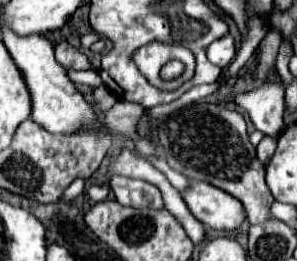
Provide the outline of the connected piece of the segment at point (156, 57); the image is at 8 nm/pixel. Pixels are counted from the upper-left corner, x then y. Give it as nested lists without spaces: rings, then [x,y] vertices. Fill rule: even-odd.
[[[152,42],[152,44],[146,44],[144,48],[138,48],[132,54],[132,60],[138,66],[138,70],[146,76],[146,80],[152,86],[160,88],[160,90],[176,90],[176,88],[180,88],[184,82],[188,82],[194,76],[194,68],[196,68],[196,58],[192,56],[192,50],[188,50],[188,48],[180,46],[180,44],[160,44],[160,42]],[[168,60],[180,60],[186,66],[184,74],[180,78],[172,80],[172,82],[164,82],[158,76],[160,74],[160,68]]]

